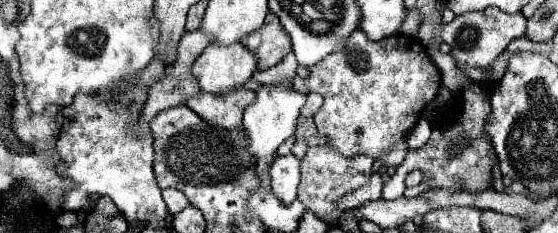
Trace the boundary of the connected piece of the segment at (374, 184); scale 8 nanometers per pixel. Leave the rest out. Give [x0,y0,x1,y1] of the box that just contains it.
[342,172,382,210]

